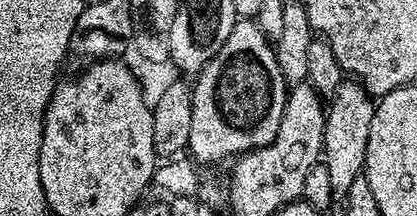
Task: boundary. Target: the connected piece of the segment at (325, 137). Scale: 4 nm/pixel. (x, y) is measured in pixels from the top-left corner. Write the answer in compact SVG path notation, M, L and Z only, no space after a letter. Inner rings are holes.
M346 79L341 80L327 100L322 119L320 131L320 146L322 145L324 153L322 171L328 181L329 192L333 196L335 194L340 197L345 196L356 176L363 170L361 165L363 145L366 141L369 118L371 118L371 100L367 92L365 95L362 91L363 86L358 85L348 83Z

